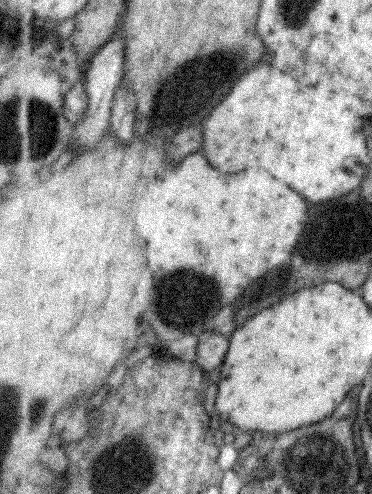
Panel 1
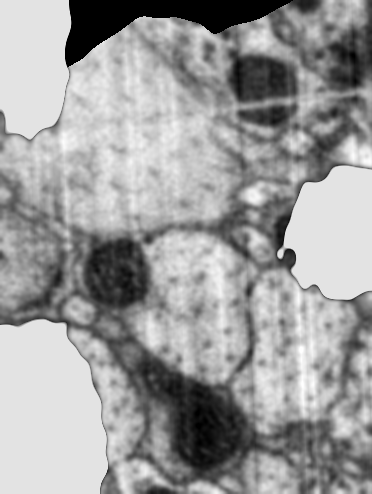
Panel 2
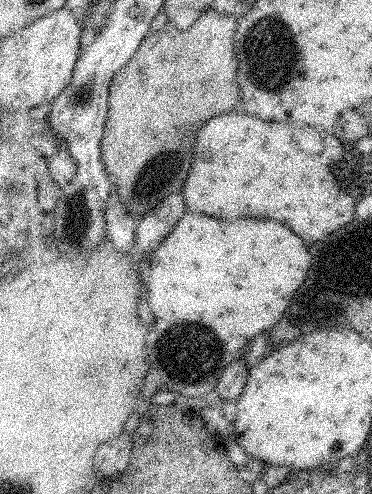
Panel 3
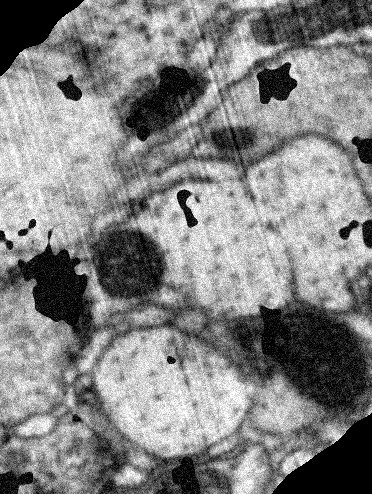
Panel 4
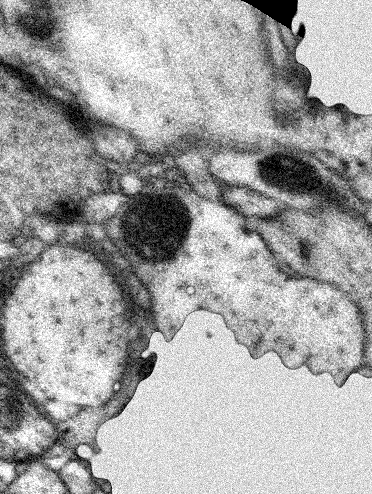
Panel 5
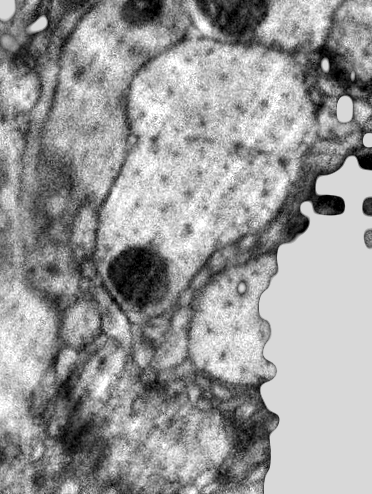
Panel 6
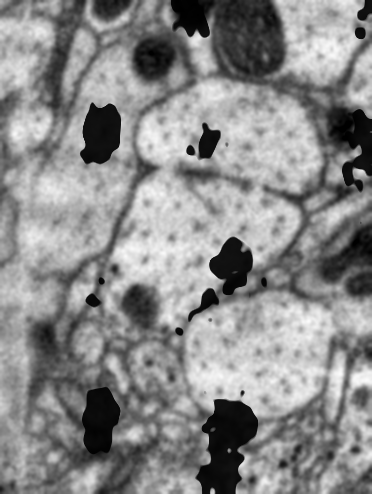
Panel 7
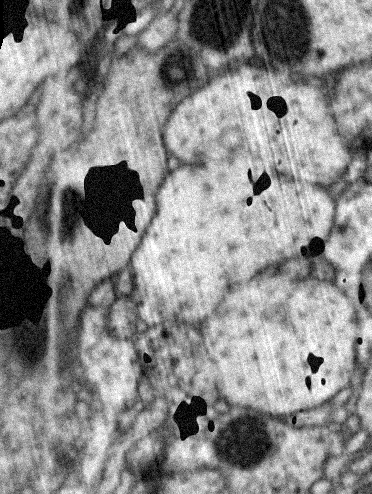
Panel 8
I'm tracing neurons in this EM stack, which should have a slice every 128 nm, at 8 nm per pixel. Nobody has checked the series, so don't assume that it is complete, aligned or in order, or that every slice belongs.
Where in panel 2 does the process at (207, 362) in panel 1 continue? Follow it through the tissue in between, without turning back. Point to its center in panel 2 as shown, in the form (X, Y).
(76, 311)

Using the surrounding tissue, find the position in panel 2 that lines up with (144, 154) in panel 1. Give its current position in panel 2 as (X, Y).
(255, 223)

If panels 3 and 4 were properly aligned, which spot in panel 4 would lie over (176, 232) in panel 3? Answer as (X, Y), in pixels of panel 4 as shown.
(223, 187)

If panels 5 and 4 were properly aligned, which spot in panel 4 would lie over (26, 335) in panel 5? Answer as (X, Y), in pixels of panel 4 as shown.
(153, 426)

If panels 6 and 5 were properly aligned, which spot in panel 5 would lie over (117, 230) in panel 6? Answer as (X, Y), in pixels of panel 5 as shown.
(209, 215)

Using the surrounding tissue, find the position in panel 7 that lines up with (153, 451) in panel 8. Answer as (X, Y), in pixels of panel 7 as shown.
(126, 461)

